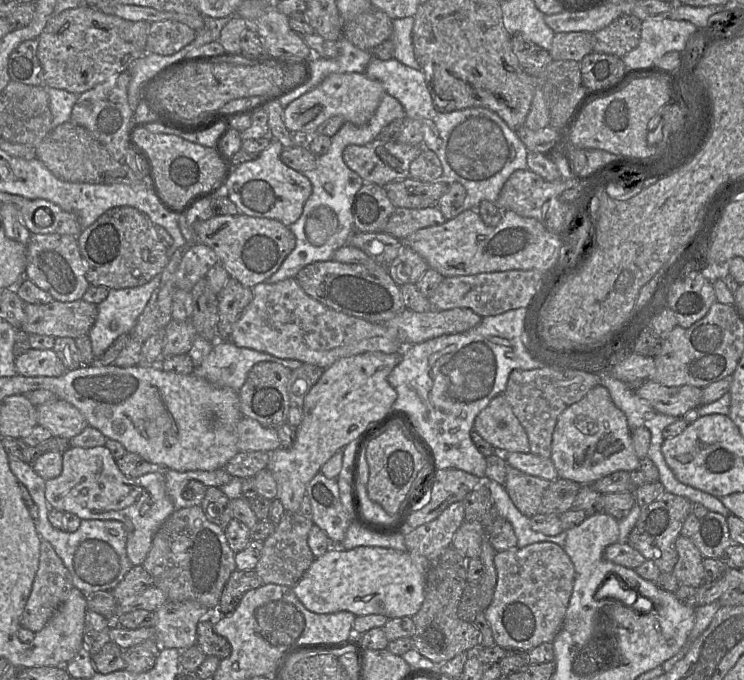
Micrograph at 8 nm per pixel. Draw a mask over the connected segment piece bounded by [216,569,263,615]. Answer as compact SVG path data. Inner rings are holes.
M254 570L233 571L227 580L216 610L217 614L227 615L235 610L244 593L262 585L260 577Z

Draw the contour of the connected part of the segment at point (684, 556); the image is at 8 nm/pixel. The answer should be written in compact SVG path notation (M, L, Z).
M680 535L675 547L678 559L671 573L680 585L699 587L704 583L703 556L689 537Z

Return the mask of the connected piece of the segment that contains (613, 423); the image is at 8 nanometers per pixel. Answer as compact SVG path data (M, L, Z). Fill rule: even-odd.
M602 385L592 388L580 401L570 405L559 415L552 434L550 458L558 478L571 480L580 485L590 485L617 471L631 472L640 468L640 459L634 449L632 432L626 416L616 407L608 389Z

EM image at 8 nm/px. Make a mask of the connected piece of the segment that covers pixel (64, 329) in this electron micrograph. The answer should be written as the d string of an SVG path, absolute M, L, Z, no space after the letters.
M82 298L72 302L25 304L21 329L29 334L76 339L88 335L96 321L97 305Z

